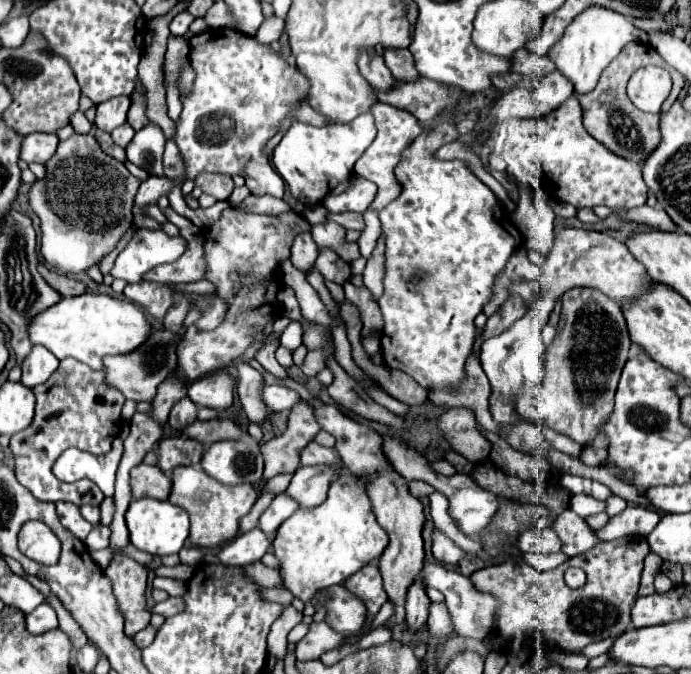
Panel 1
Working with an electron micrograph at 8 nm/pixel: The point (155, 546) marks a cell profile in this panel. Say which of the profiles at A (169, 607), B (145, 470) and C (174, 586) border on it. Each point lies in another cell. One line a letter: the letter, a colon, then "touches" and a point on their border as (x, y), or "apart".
A: apart
B: touches (151, 498)
C: apart

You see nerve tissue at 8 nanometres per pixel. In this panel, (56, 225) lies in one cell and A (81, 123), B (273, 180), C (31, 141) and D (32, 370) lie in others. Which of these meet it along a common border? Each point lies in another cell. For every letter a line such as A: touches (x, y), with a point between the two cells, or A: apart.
A: touches (83, 134)
B: touches (134, 202)
C: touches (53, 153)
D: apart

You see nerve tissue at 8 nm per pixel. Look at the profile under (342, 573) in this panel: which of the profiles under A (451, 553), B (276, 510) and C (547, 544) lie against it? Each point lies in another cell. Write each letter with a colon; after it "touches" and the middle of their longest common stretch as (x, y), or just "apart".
A: apart
B: touches (283, 522)
C: apart

